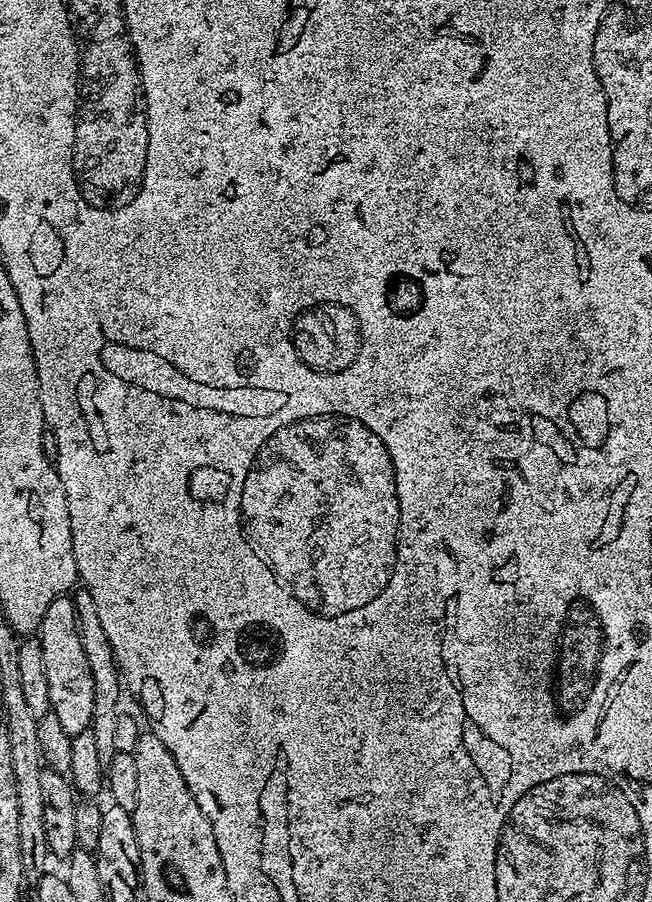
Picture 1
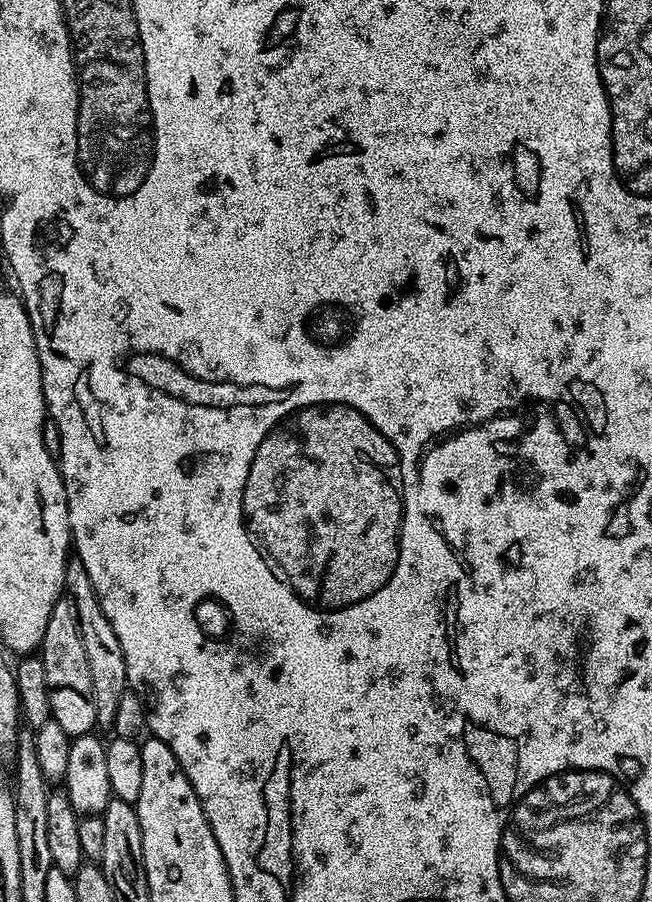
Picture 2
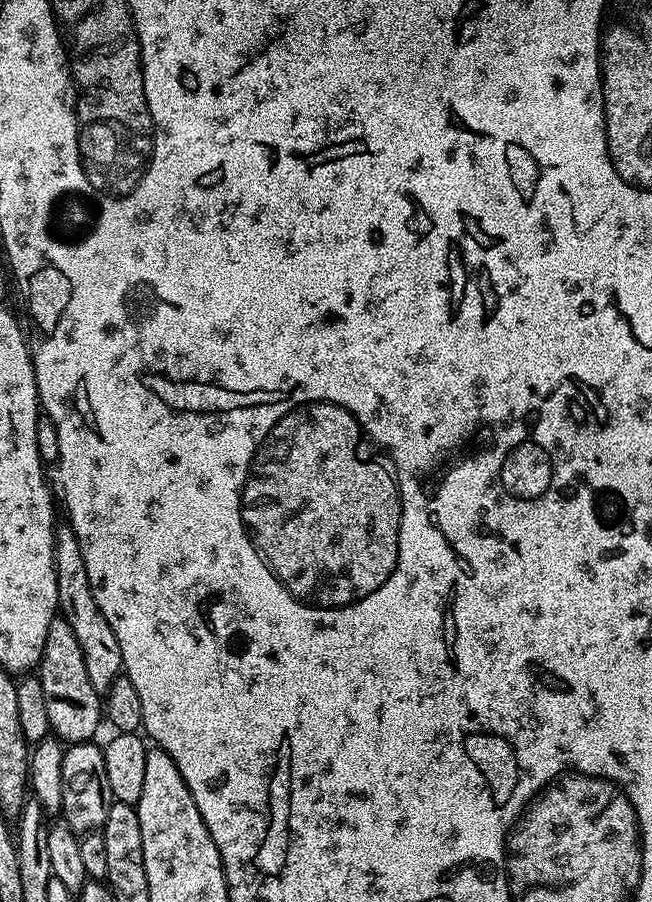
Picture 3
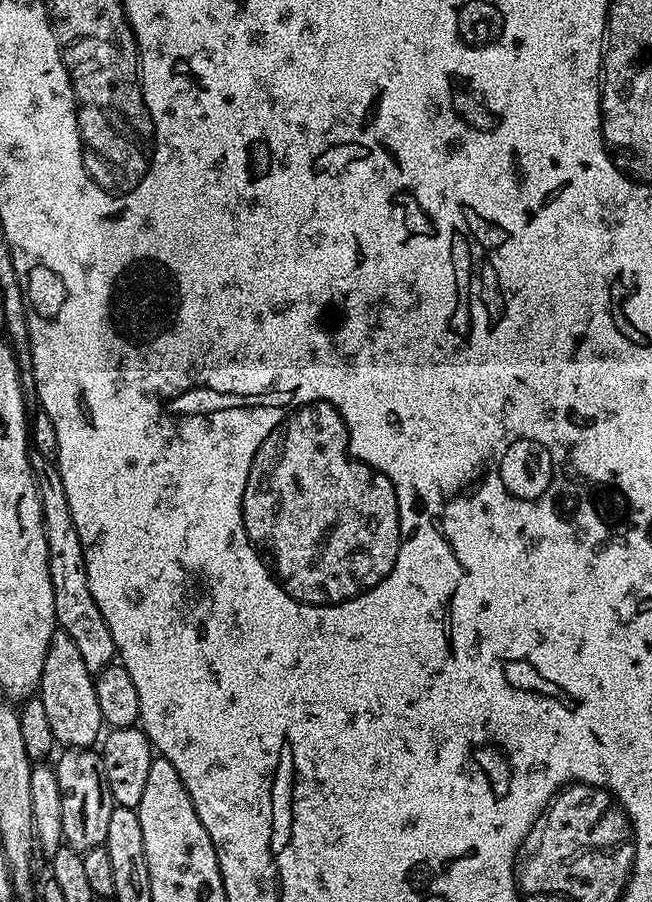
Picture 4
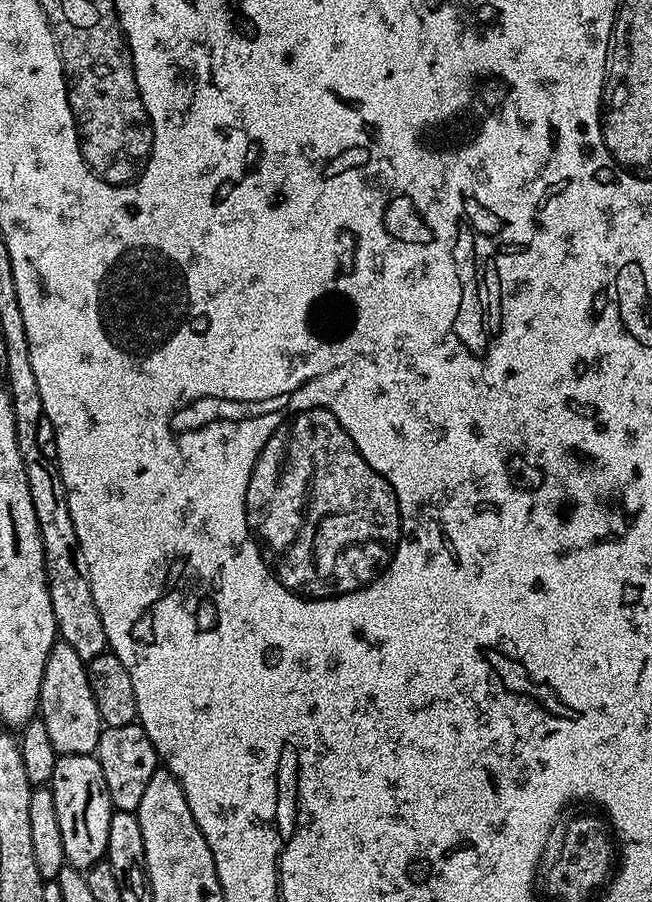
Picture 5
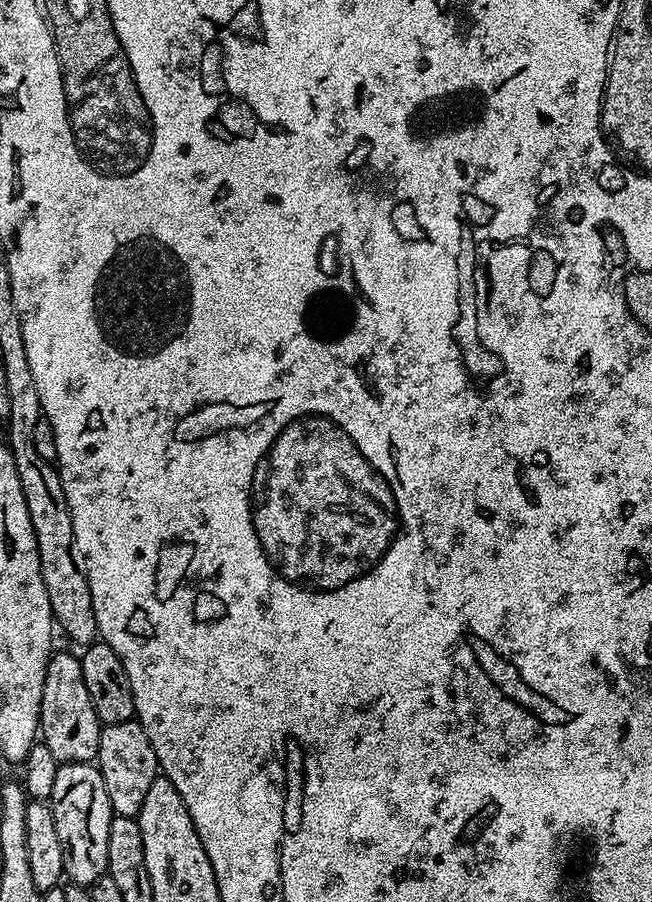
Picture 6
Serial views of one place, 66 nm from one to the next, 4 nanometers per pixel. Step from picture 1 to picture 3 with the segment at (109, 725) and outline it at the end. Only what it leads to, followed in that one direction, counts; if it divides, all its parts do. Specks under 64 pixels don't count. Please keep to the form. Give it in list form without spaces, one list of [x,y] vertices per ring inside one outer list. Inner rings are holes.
[[[67,522],[56,528],[54,562],[58,578],[59,613],[64,620],[70,622],[70,630],[74,630],[78,646],[82,646],[82,662],[86,662],[86,675],[90,677],[90,686],[94,686],[96,692],[106,694],[112,683],[122,674],[122,646],[118,646],[118,638],[114,638],[110,622],[102,618],[102,610],[98,610],[98,602],[94,602],[90,578],[86,578],[86,562],[82,562],[82,546],[74,534],[72,525]]]

